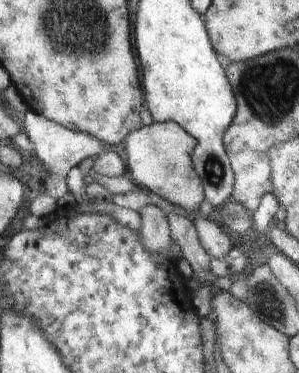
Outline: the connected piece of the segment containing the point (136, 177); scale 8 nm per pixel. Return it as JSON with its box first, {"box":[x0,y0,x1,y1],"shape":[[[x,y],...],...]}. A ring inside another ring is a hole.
{"box":[125,122,205,214],"shape":[[[153,122],[130,132],[125,137],[125,142],[127,175],[136,187],[147,193],[152,191],[164,201],[177,205],[188,213],[191,211],[197,214],[200,203],[205,199],[205,193],[191,160],[195,139],[177,123]]]}

